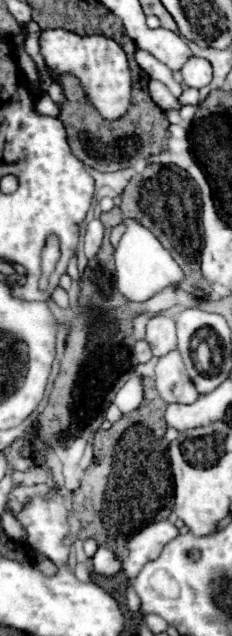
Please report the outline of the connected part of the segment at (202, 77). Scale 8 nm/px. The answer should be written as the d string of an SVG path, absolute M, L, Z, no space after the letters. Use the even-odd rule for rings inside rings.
M192 56L192 58L184 64L184 68L182 68L180 72L182 72L184 84L190 86L190 88L198 88L198 90L200 90L200 88L208 86L210 80L212 80L212 66L210 66L210 62L204 60L204 58Z

